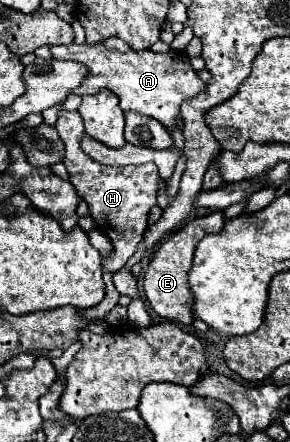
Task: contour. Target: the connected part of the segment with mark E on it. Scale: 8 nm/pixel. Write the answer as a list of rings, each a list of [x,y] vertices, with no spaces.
[[[214,211],[212,215],[206,217],[198,217],[188,221],[182,229],[178,229],[176,233],[172,233],[166,241],[162,241],[156,251],[150,257],[150,263],[144,271],[144,293],[146,299],[150,301],[150,307],[166,319],[172,319],[174,323],[184,323],[190,325],[194,315],[190,311],[190,287],[188,287],[188,269],[192,265],[192,255],[194,249],[198,245],[198,241],[208,235],[208,233],[218,233],[224,227],[224,213],[222,211]]]

